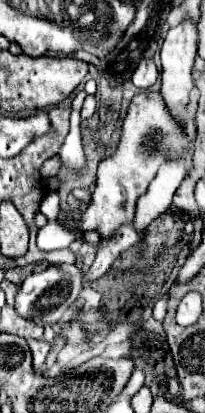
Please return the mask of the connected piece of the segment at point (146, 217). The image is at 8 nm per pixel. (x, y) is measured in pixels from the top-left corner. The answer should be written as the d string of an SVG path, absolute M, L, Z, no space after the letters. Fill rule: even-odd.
M168 161L160 167L156 179L150 183L146 195L136 205L134 229L144 231L156 217L160 217L172 203L176 189L186 175L186 161Z

